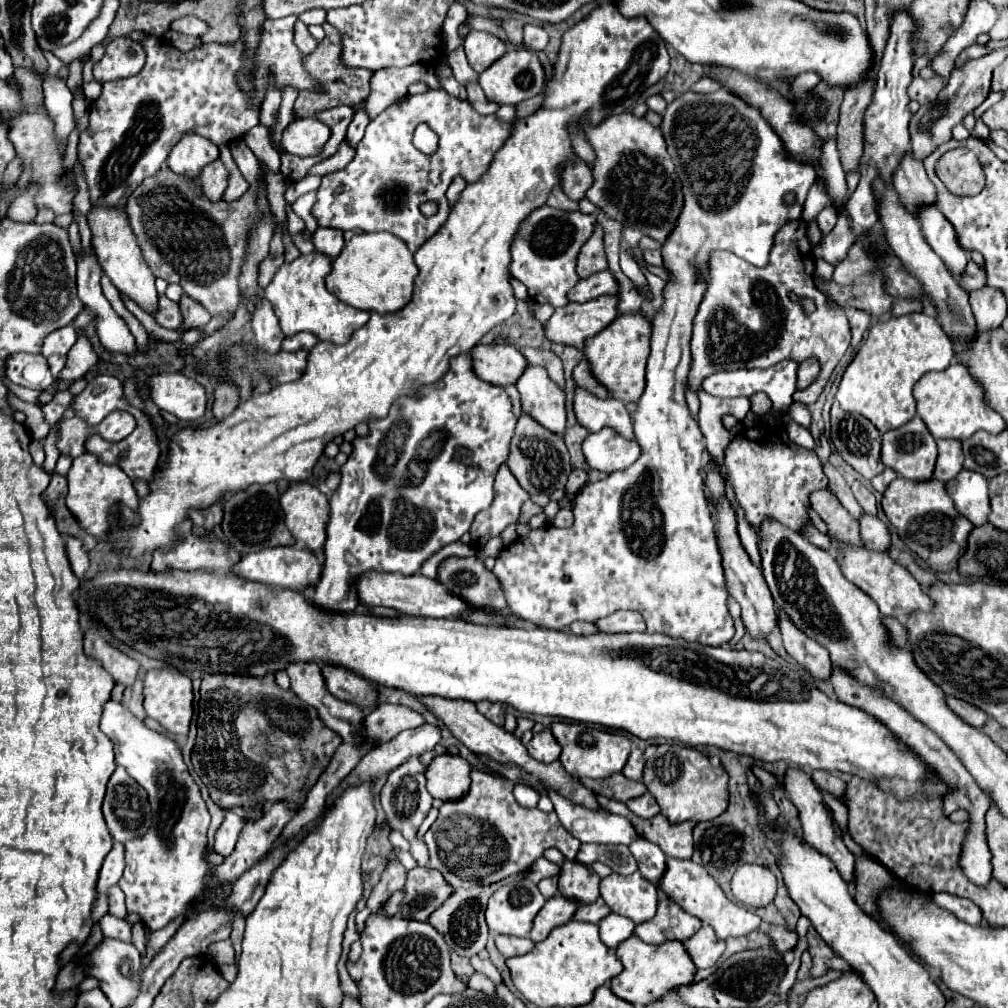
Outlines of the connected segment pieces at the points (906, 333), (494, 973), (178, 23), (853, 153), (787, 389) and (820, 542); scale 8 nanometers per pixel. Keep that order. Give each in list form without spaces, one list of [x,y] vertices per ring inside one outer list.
[[[924,312],[892,316],[870,328],[866,342],[846,368],[836,400],[846,412],[866,416],[880,432],[900,428],[916,414],[912,386],[930,370],[946,370],[954,358],[954,346],[934,316]]]
[[[478,955],[470,959],[470,963],[474,969],[483,973],[490,978],[494,983],[502,982],[502,977],[498,969],[491,963],[490,960],[480,959]]]
[[[184,16],[184,18],[178,18],[178,20],[172,22],[170,28],[172,28],[174,32],[186,34],[186,36],[196,36],[196,38],[204,36],[204,34],[210,30],[208,24],[206,24],[204,20],[198,20],[196,16]]]
[[[864,84],[864,88],[852,88],[852,92],[846,92],[844,96],[838,120],[838,152],[844,172],[858,170],[858,162],[862,156],[860,116],[864,114],[864,108],[870,98],[872,84]]]
[[[782,360],[780,364],[774,364],[772,368],[752,368],[752,370],[722,370],[716,372],[712,376],[708,376],[702,382],[702,388],[712,394],[712,396],[720,396],[720,398],[736,398],[736,396],[752,396],[754,392],[766,392],[768,398],[774,404],[774,410],[784,412],[790,408],[792,404],[792,394],[796,392],[796,368],[798,364],[794,360]]]
[[[812,524],[806,528],[804,536],[806,536],[814,546],[818,546],[818,548],[822,548],[822,550],[826,550],[826,552],[830,552],[830,550],[832,550],[832,546],[830,546],[830,538],[828,538],[826,534],[818,532]]]

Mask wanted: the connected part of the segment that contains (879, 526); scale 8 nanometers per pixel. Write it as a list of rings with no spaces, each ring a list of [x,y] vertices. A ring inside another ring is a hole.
[[[864,514],[860,520],[860,536],[864,548],[870,552],[888,552],[892,546],[886,524],[870,514]]]

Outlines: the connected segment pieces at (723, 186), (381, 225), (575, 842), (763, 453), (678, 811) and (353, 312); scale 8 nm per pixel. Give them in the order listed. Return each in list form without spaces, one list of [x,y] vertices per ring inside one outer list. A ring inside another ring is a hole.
[[[724,86],[714,94],[686,92],[676,98],[664,112],[662,132],[668,144],[668,154],[676,166],[676,174],[682,180],[684,212],[680,214],[672,236],[662,246],[664,266],[672,278],[664,290],[664,306],[654,316],[646,388],[632,412],[634,434],[636,442],[642,446],[642,454],[632,466],[612,472],[600,482],[586,484],[578,492],[574,506],[576,524],[572,528],[544,524],[530,530],[498,554],[492,572],[500,580],[510,612],[536,626],[564,630],[576,620],[594,624],[612,612],[632,609],[644,616],[650,634],[658,632],[670,638],[720,648],[732,640],[734,624],[726,608],[728,594],[714,522],[710,518],[712,508],[706,500],[700,476],[704,436],[684,400],[684,384],[692,362],[692,320],[706,290],[698,274],[714,250],[728,250],[760,268],[768,264],[776,232],[802,218],[808,190],[816,180],[816,170],[812,164],[804,164],[788,156],[782,138],[776,136],[776,130],[768,120],[764,120],[760,110],[746,104]]]
[[[428,88],[422,94],[408,96],[400,104],[392,104],[382,114],[378,114],[372,124],[368,124],[364,138],[356,146],[354,160],[338,172],[326,174],[322,178],[322,184],[318,188],[318,202],[314,206],[314,216],[318,218],[320,226],[326,228],[340,228],[340,230],[364,230],[364,232],[380,232],[386,230],[400,240],[408,244],[410,252],[416,252],[416,248],[432,236],[448,218],[448,200],[446,200],[446,188],[450,186],[452,178],[456,174],[464,176],[466,182],[474,182],[480,178],[480,174],[486,172],[494,152],[504,144],[504,140],[510,136],[510,124],[498,122],[496,116],[480,116],[466,100],[458,100],[450,96],[446,90],[432,90]],[[426,122],[434,132],[438,132],[440,144],[438,150],[432,156],[424,156],[412,146],[412,134],[418,124]],[[424,202],[436,202],[438,212],[434,216],[424,216],[420,212],[420,204]]]
[[[472,772],[470,792],[464,798],[444,802],[440,806],[440,816],[430,826],[430,830],[424,834],[424,840],[430,850],[428,866],[434,870],[440,870],[444,874],[444,878],[448,880],[448,884],[452,884],[452,888],[472,888],[476,884],[480,884],[480,886],[494,884],[510,874],[524,872],[532,866],[532,862],[536,858],[542,856],[542,852],[546,848],[552,848],[552,846],[558,848],[566,856],[566,860],[576,858],[580,840],[574,838],[570,832],[566,832],[566,828],[560,824],[556,814],[554,812],[546,814],[546,812],[540,812],[538,808],[522,808],[514,800],[512,790],[514,790],[514,782],[510,782],[508,778]]]
[[[758,416],[752,428],[744,428],[734,436],[724,450],[724,468],[734,488],[736,502],[758,536],[764,520],[776,520],[782,526],[802,534],[812,522],[808,514],[810,494],[828,486],[828,478],[816,452],[788,440],[784,420],[768,422],[766,416]]]
[[[682,744],[656,746],[656,752],[646,760],[644,784],[648,792],[656,798],[662,814],[672,822],[702,822],[714,820],[728,806],[728,776],[720,768],[712,766],[708,756],[696,748]]]
[[[320,252],[298,256],[294,262],[284,262],[272,282],[264,288],[264,298],[272,304],[284,336],[294,336],[302,330],[312,332],[318,342],[346,344],[348,336],[368,322],[368,312],[348,306],[326,290],[324,278],[332,270],[332,260]]]

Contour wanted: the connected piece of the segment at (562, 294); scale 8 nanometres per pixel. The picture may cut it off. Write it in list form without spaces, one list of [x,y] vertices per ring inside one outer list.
[[[550,206],[538,208],[520,228],[520,236],[512,242],[512,272],[514,278],[526,284],[532,300],[560,308],[568,304],[568,292],[580,282],[576,260],[584,242],[596,228],[596,216],[582,212],[564,212]]]

